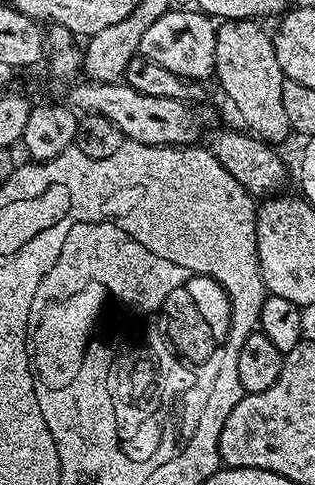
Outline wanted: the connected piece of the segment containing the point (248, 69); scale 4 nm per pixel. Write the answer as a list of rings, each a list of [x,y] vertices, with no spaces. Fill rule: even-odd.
[[[223,21],[215,30],[217,55],[214,80],[219,80],[225,96],[244,121],[246,132],[261,141],[276,143],[292,136],[289,118],[281,100],[284,75],[277,63],[277,51],[272,34],[262,29],[262,24],[250,21]]]

